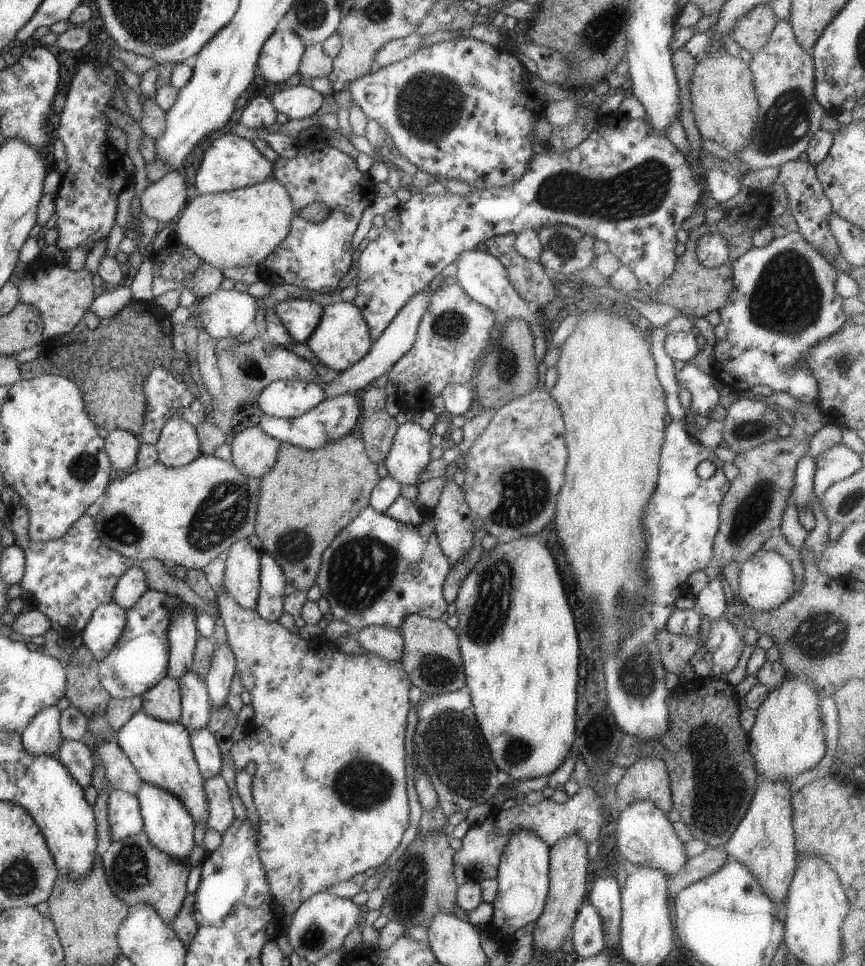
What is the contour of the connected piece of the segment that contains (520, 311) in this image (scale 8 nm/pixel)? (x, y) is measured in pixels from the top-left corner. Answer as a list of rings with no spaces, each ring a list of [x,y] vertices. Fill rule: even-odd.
[[[477,250],[462,253],[455,262],[457,272],[454,275],[457,278],[458,286],[479,305],[485,306],[499,320],[523,320],[529,324],[533,320],[542,316],[530,304],[525,303],[517,292],[511,287],[503,266],[488,253]]]

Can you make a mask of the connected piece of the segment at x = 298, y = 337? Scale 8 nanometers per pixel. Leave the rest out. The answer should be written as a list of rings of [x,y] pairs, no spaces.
[[[285,300],[273,308],[276,318],[284,326],[293,343],[305,344],[322,316],[322,307],[309,300]]]

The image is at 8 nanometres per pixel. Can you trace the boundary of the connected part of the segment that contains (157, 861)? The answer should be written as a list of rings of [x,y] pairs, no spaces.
[[[142,830],[134,836],[112,841],[102,853],[101,860],[105,881],[111,893],[117,896],[120,902],[130,908],[138,903],[150,905],[165,924],[173,921],[186,896],[186,880],[190,870],[187,862],[175,861],[156,850]]]

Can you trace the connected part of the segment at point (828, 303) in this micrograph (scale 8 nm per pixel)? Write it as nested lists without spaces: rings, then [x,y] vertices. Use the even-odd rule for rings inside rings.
[[[798,231],[789,232],[785,234],[785,236],[781,236],[781,238],[772,238],[771,242],[767,242],[767,244],[761,246],[761,248],[752,247],[750,250],[747,250],[745,254],[739,256],[736,260],[733,260],[729,266],[731,266],[733,291],[729,294],[725,305],[718,311],[719,319],[717,324],[713,326],[715,344],[713,344],[712,347],[715,364],[717,364],[721,370],[727,370],[727,376],[731,376],[731,380],[737,384],[737,388],[750,390],[751,386],[769,386],[771,391],[773,391],[773,394],[776,392],[784,392],[801,403],[817,404],[818,391],[814,377],[809,373],[809,370],[805,368],[795,368],[795,365],[797,364],[798,359],[805,356],[809,348],[813,347],[816,343],[819,343],[822,339],[837,333],[841,328],[841,325],[847,320],[847,317],[845,317],[845,314],[841,309],[842,299],[834,290],[834,282],[837,279],[838,272],[835,271],[822,256],[819,256],[817,252],[813,252],[813,248],[801,238],[801,234],[799,234]]]

